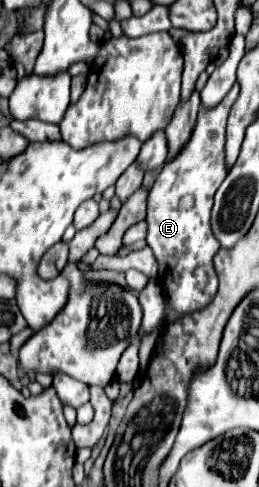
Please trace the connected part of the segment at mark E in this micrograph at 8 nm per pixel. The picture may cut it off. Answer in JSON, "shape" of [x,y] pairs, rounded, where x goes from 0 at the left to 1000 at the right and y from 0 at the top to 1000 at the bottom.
{"shape":[[[919,172],[888,193],[826,222],[772,218],[764,246],[734,287],[695,312],[656,324],[610,357],[579,407],[571,407],[571,505],[595,513],[618,542],[610,575],[633,595],[641,645],[633,661],[664,661],[680,645],[718,645],[788,632],[834,604],[842,571],[826,559],[826,526],[849,513],[849,497],[811,472],[819,407],[857,370],[873,366],[873,316],[865,316],[865,271],[873,246],[903,205],[919,201]]]}

